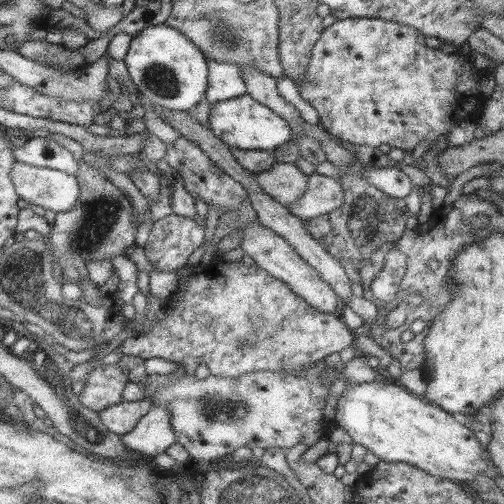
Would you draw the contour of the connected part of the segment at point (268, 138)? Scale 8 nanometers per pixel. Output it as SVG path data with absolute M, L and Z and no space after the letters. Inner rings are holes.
M247 93L237 97L219 102L210 108L208 123L215 137L225 145L239 150L272 152L277 146L287 142L291 132L289 132L289 124L285 124L285 119L252 100Z

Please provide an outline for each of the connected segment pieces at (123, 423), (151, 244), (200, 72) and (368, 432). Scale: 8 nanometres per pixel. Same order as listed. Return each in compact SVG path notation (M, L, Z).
M141 399L137 401L121 401L108 406L98 412L103 426L115 435L125 435L135 423L150 409L151 401Z
M170 213L152 224L143 247L145 258L153 265L153 270L177 272L189 254L203 243L203 229L193 219Z
M164 23L147 26L133 34L122 62L135 88L156 108L187 112L199 103L208 88L206 58L188 37Z
M395 382L348 384L339 396L333 423L347 432L352 444L361 445L379 461L413 465L464 485L475 475L499 476L471 430L457 424L439 405L423 402Z

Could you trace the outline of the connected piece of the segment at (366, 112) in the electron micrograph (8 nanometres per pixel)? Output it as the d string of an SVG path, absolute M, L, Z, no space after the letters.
M348 18L323 29L313 45L307 72L295 87L301 99L315 109L325 132L351 144L371 148L388 144L409 152L421 140L429 140L431 146L441 137L448 139L455 123L476 117L485 97L479 92L481 73L471 68L468 52L449 54L427 47L424 33L416 28L381 19Z

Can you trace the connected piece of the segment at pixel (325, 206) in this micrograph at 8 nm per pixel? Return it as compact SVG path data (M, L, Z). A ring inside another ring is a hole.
M317 174L307 175L307 187L303 195L285 206L297 218L312 219L329 213L344 202L344 189L334 179Z

